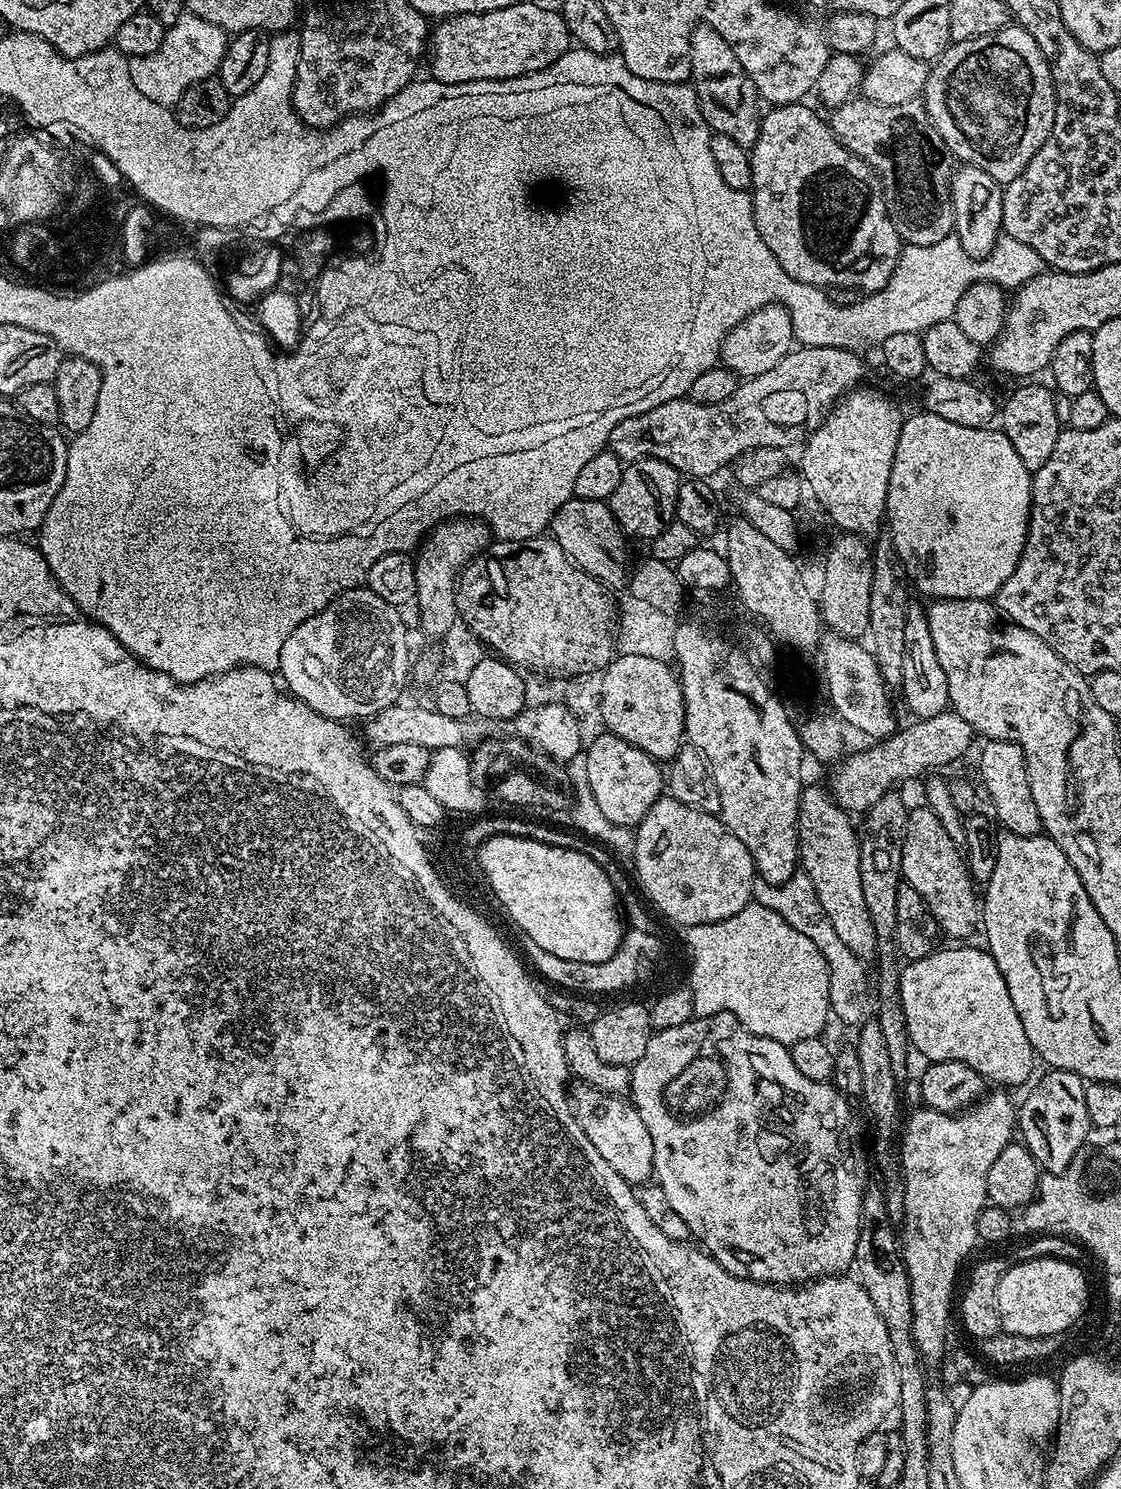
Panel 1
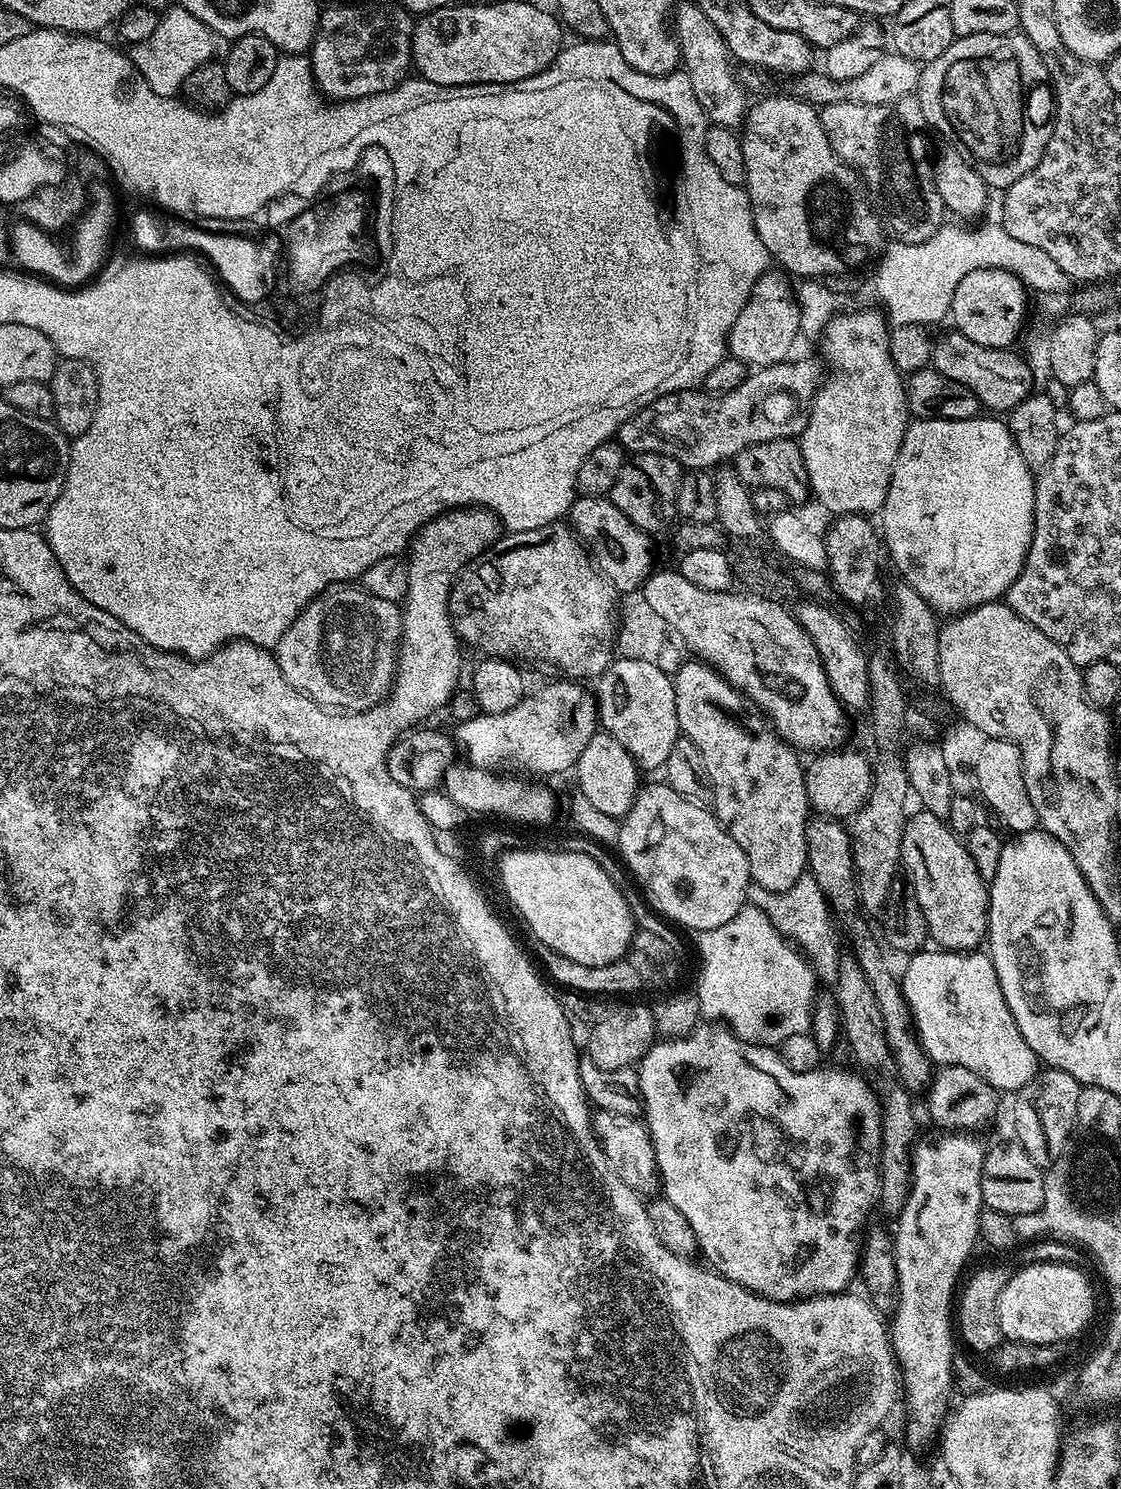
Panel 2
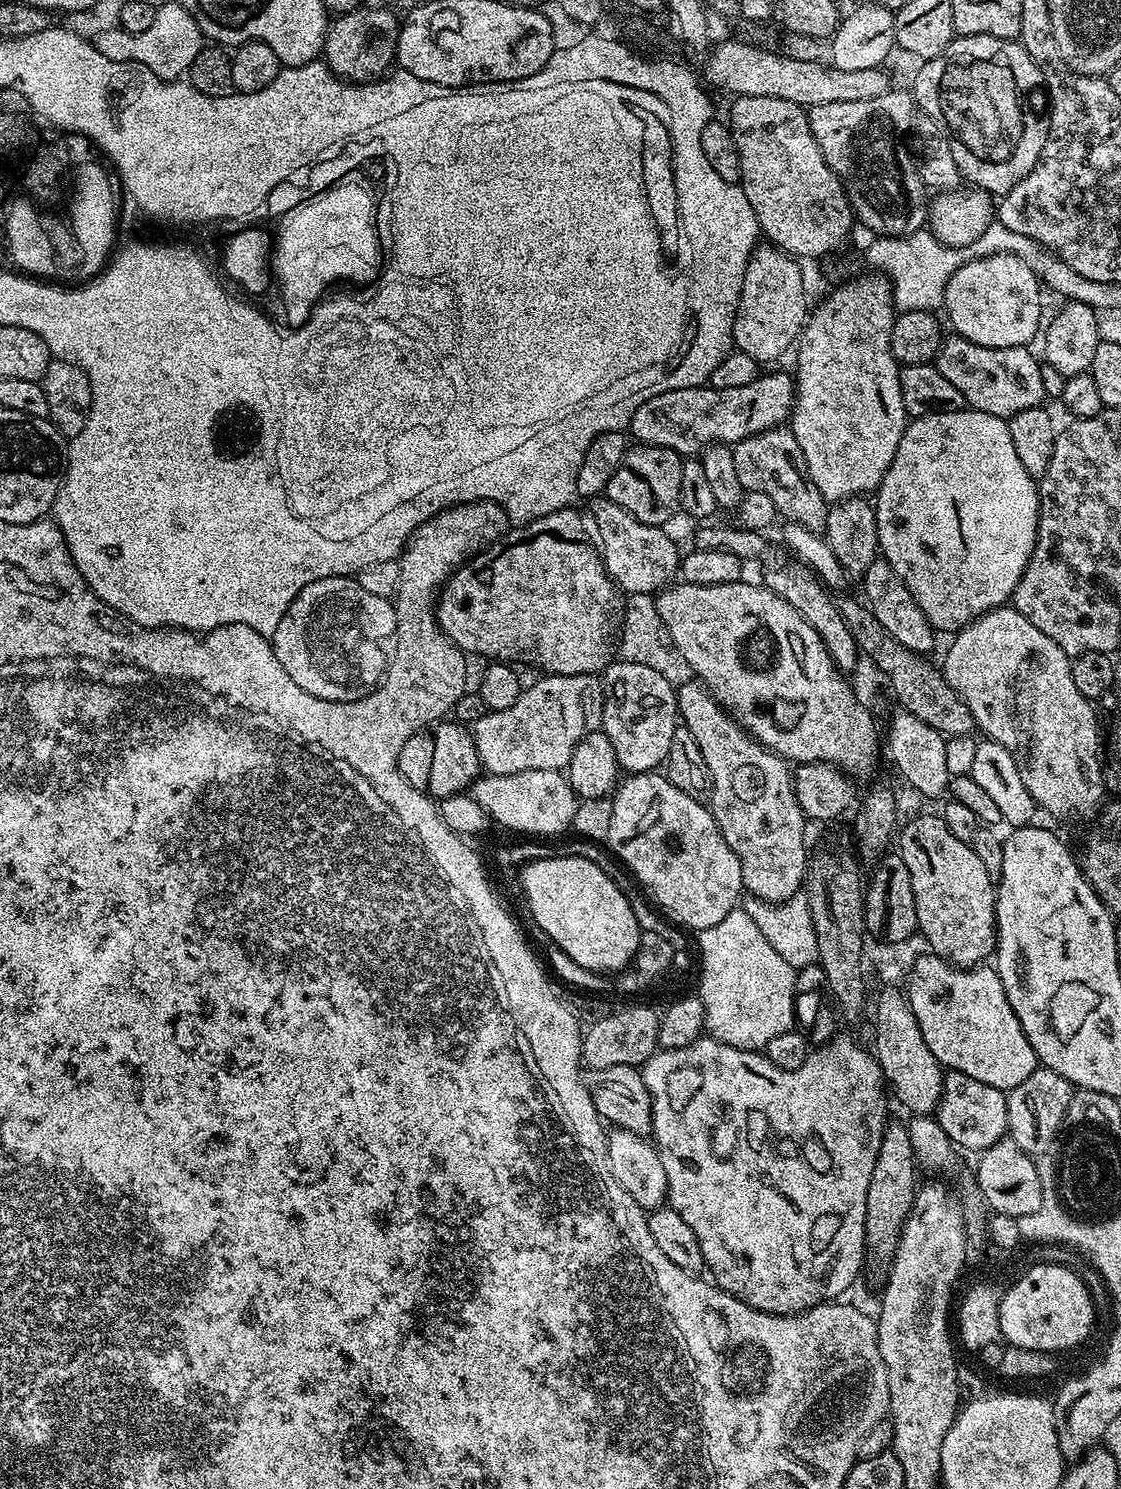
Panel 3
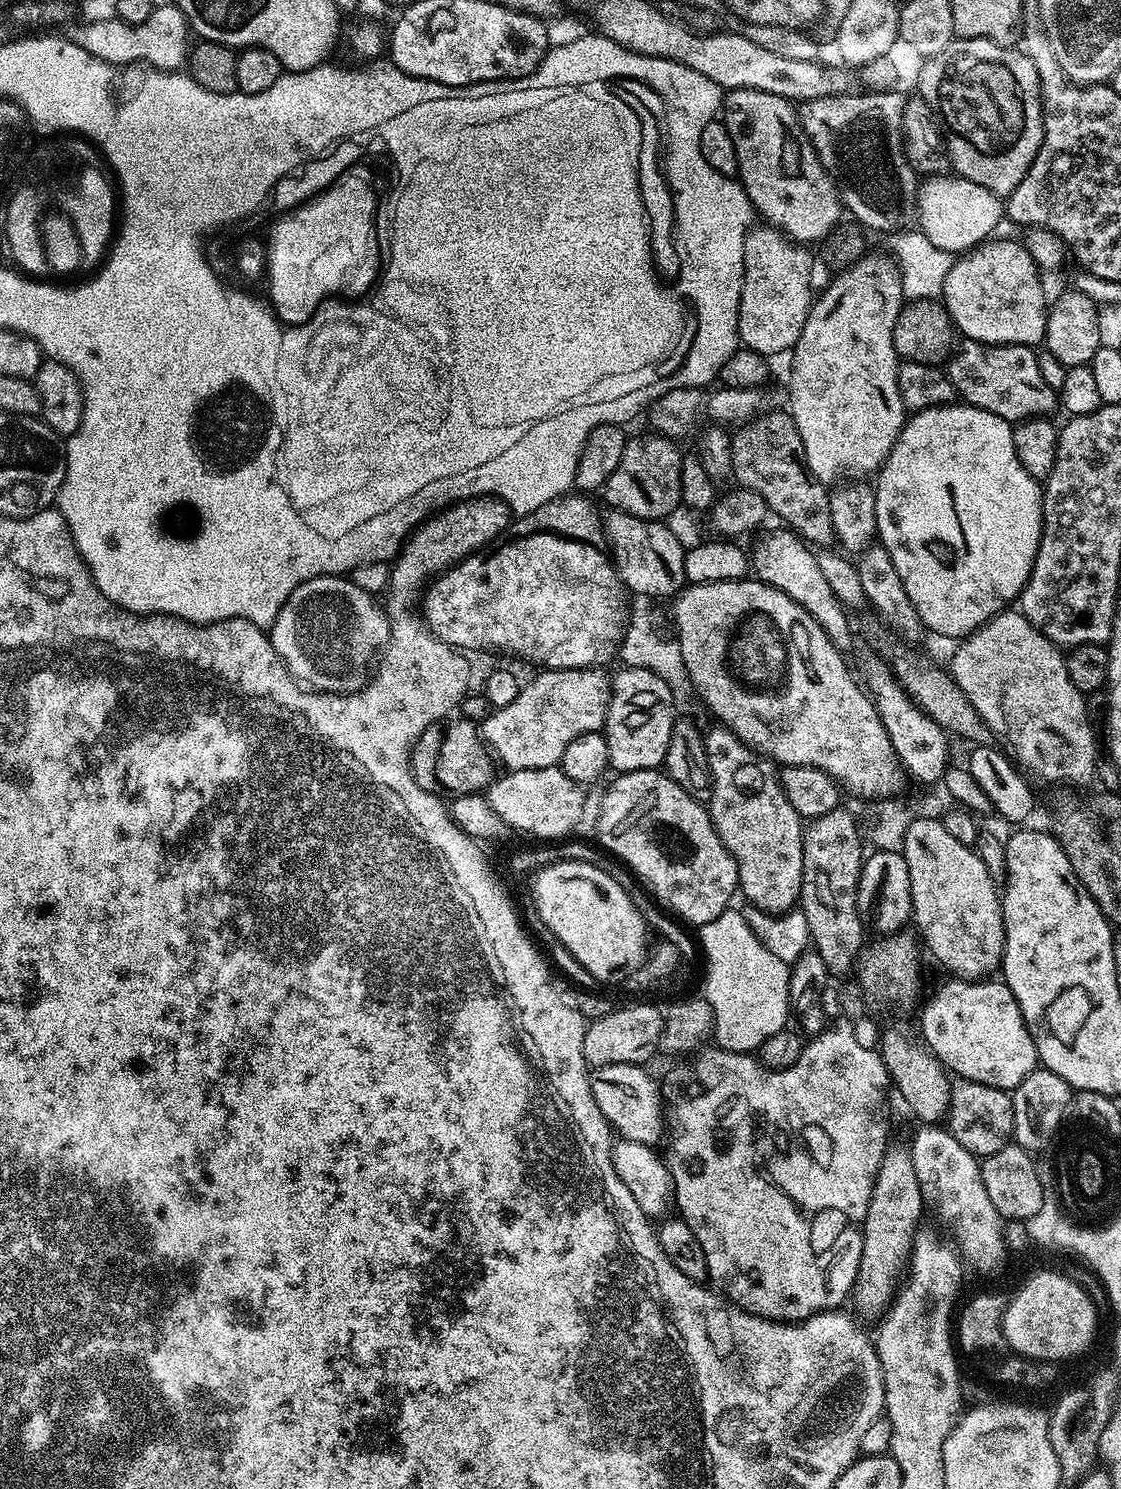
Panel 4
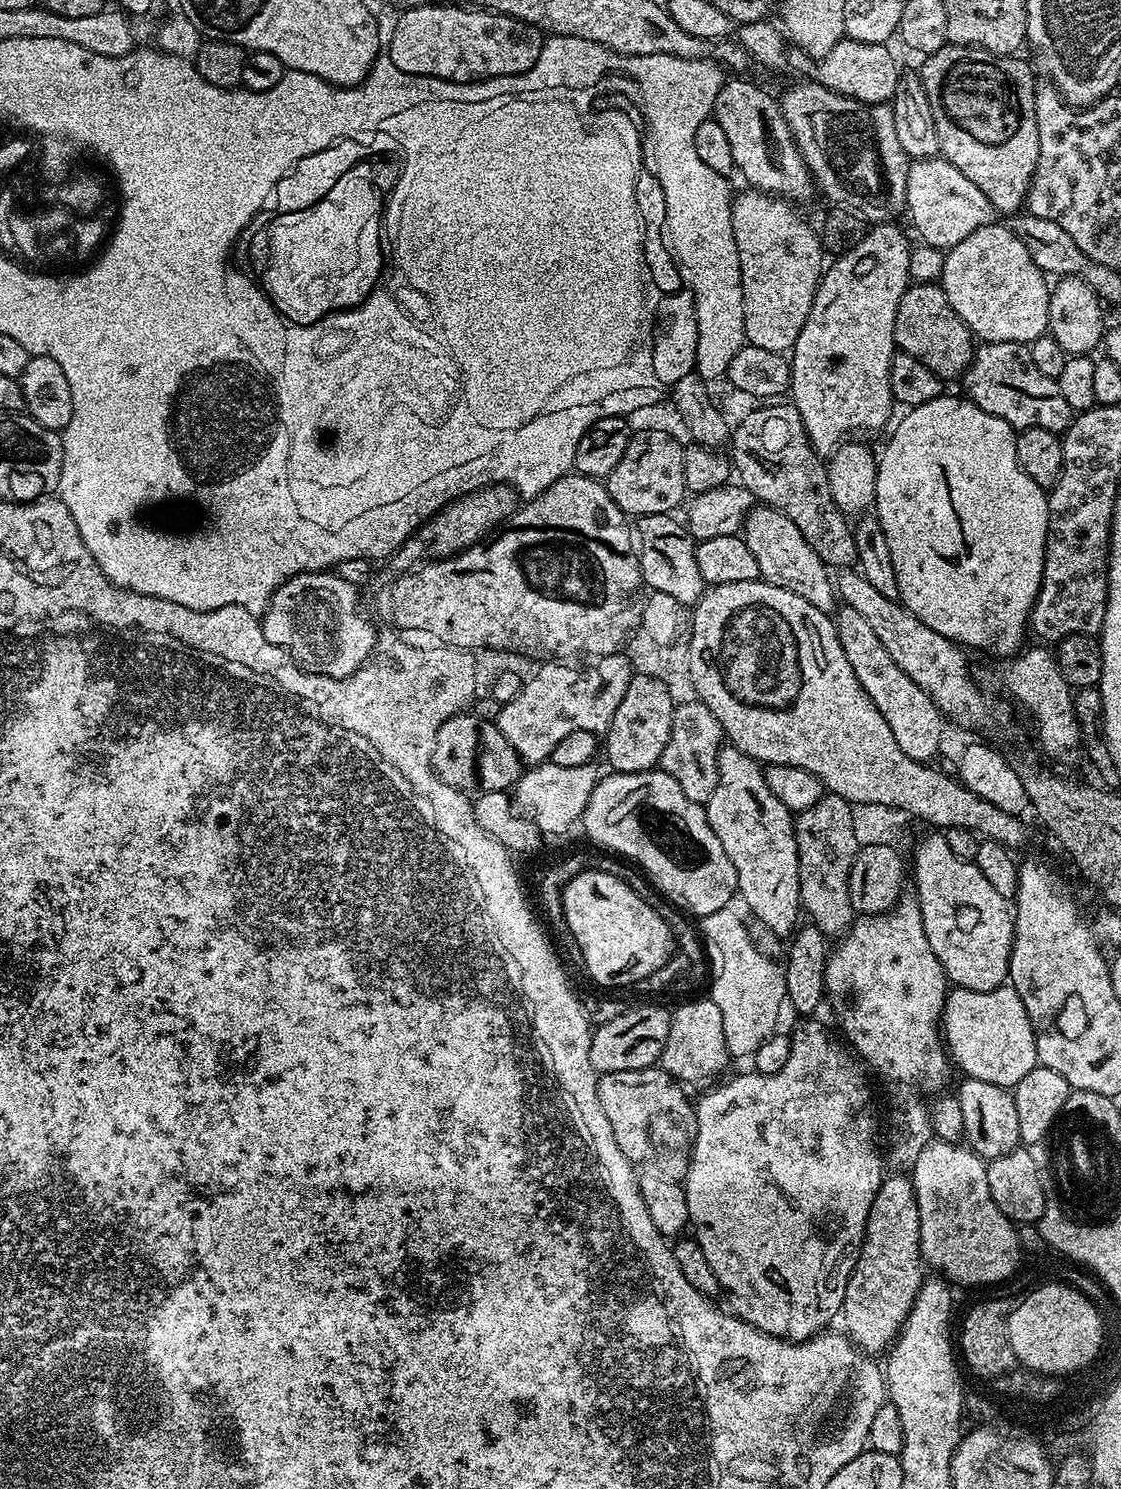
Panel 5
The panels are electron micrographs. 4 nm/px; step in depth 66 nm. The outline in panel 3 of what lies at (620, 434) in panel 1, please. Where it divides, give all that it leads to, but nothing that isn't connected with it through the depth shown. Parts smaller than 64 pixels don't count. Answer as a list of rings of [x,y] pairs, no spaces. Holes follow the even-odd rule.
[[[772,372],[769,376],[757,375],[754,382],[746,382],[746,386],[734,390],[672,386],[647,398],[649,400],[641,399],[641,404],[633,407],[631,439],[641,444],[669,448],[681,458],[696,458],[709,444],[734,446],[742,438],[781,427],[794,411],[796,381],[789,373],[787,376],[784,372]]]

